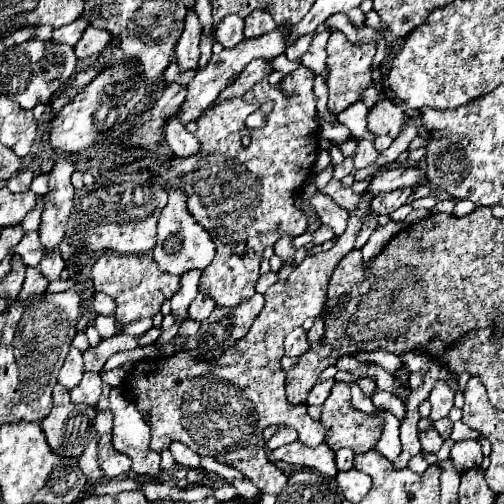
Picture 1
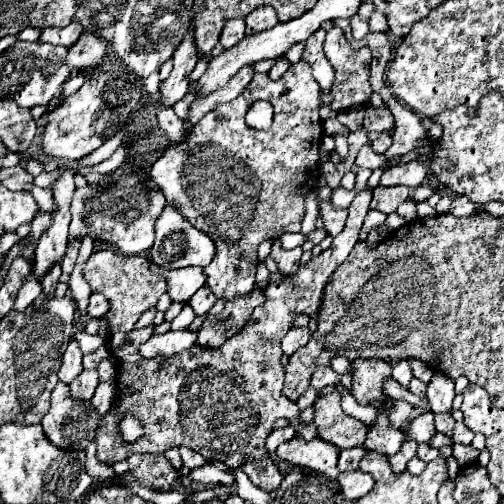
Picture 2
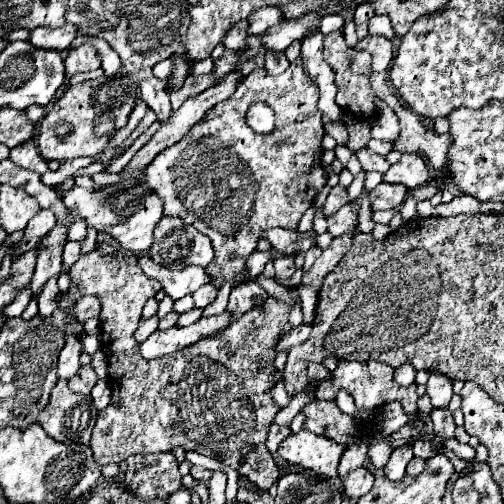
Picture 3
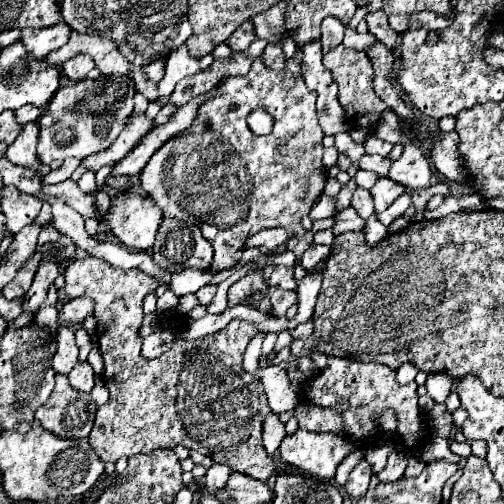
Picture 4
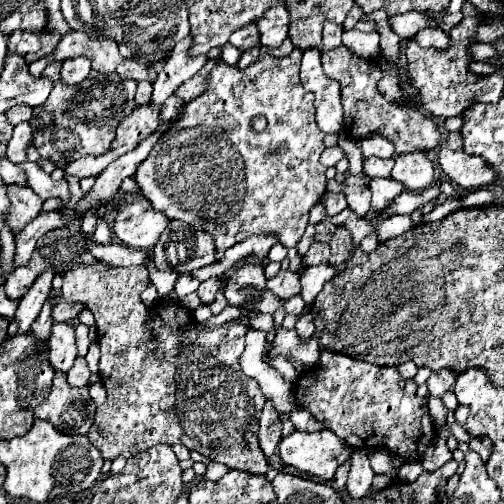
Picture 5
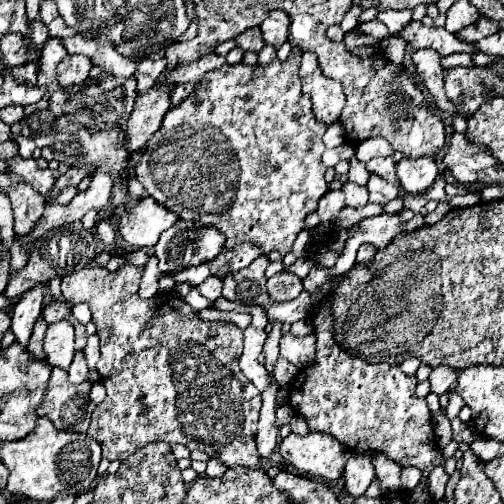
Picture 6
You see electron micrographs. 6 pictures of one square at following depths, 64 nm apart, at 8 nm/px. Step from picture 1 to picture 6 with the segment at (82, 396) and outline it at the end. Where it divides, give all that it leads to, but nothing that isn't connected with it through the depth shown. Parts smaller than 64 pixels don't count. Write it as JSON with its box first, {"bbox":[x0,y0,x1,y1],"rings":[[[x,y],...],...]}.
{"bbox":[68,352,88,384],"rings":[[[76,352],[76,356],[74,356],[74,362],[72,362],[72,366],[68,368],[68,380],[72,382],[72,384],[82,384],[84,380],[86,380],[86,376],[88,376],[88,366],[86,366],[86,356],[84,356],[84,352]]]}

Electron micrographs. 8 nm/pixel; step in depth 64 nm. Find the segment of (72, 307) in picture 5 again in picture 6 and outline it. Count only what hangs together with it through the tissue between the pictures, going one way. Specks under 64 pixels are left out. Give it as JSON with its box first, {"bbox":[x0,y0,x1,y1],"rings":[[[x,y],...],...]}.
{"bbox":[42,300,72,324],"rings":[[[62,300],[50,302],[50,304],[42,310],[44,320],[48,320],[48,324],[54,324],[54,322],[58,322],[58,320],[64,320],[66,316],[70,316],[70,312],[72,312],[72,308],[66,306],[66,302],[62,302]]]}

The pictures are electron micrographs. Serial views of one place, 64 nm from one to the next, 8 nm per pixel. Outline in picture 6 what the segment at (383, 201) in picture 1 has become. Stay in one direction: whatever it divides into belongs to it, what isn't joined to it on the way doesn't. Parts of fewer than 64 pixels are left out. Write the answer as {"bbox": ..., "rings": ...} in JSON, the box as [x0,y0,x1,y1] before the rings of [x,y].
{"bbox":[368,176,400,204],"rings":[[[370,176],[368,180],[368,190],[370,190],[370,202],[372,204],[386,204],[394,200],[400,194],[400,186],[382,180],[380,176]]]}

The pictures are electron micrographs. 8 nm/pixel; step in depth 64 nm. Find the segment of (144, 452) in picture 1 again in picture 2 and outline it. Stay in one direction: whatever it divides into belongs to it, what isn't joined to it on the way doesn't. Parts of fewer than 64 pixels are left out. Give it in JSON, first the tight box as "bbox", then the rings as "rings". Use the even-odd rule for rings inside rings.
{"bbox":[118,414,178,492],"rings":[[[124,414],[118,428],[120,428],[122,440],[126,442],[135,441],[144,434],[141,422],[131,414]],[[132,454],[128,458],[130,474],[142,486],[152,486],[154,490],[166,492],[172,490],[178,482],[178,472],[168,464],[168,460],[160,454]]]}

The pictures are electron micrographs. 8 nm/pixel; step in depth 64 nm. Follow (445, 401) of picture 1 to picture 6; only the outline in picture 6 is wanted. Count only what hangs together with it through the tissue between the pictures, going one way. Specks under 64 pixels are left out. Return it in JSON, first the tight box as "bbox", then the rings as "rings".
{"bbox":[430,368,458,394],"rings":[[[434,368],[432,370],[432,374],[430,374],[430,390],[434,392],[434,394],[444,394],[444,392],[448,392],[450,390],[450,386],[456,382],[456,376],[458,376],[458,372],[452,372],[452,368]]]}

